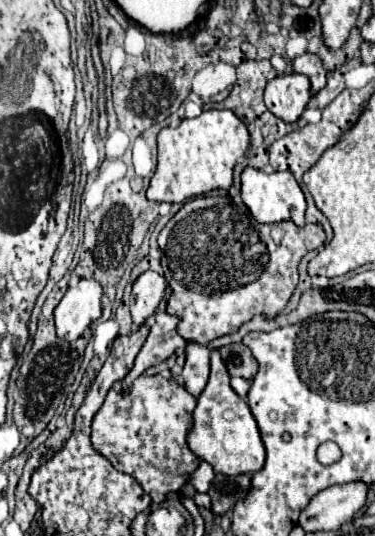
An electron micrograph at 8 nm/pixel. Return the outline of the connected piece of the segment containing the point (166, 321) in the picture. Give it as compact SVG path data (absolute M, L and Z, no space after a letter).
M157 311L155 313L155 323L149 329L149 337L145 345L141 347L133 369L129 375L123 379L123 389L131 387L131 381L135 381L147 367L157 365L165 359L169 359L177 349L185 349L187 341L177 333L179 317L171 315L167 311Z

